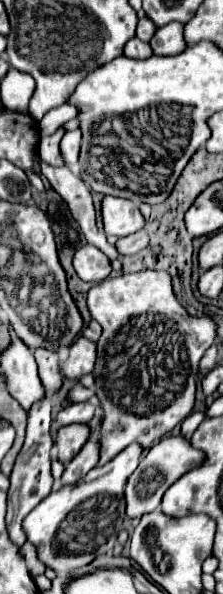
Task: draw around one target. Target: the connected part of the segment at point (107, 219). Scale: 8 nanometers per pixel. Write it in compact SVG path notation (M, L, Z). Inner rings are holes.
M110 195L104 197L102 201L102 219L106 235L116 235L116 237L132 235L140 231L146 223L134 201Z

